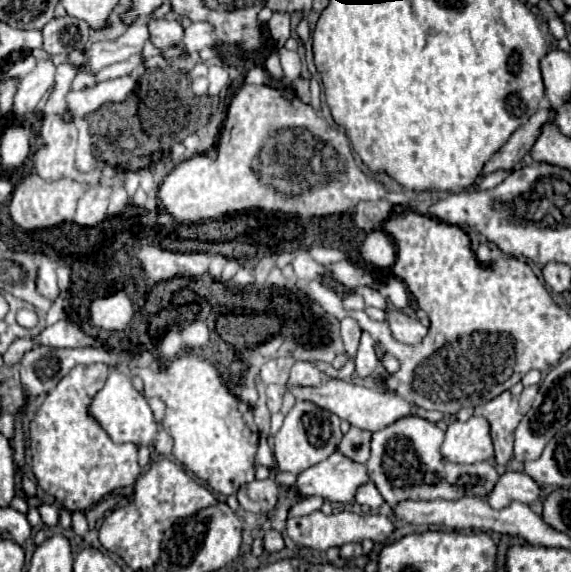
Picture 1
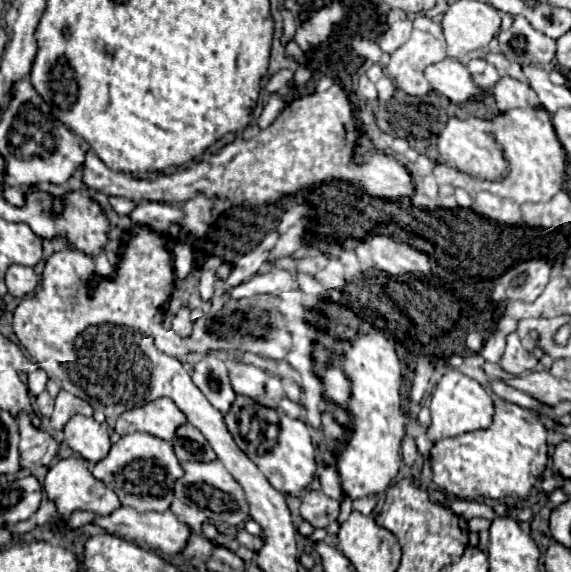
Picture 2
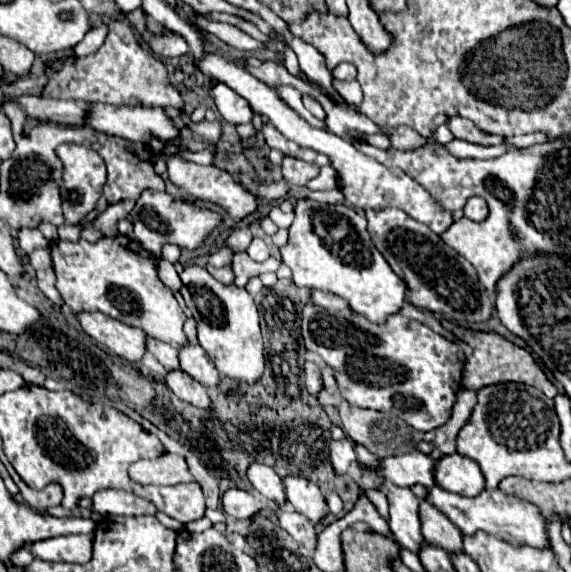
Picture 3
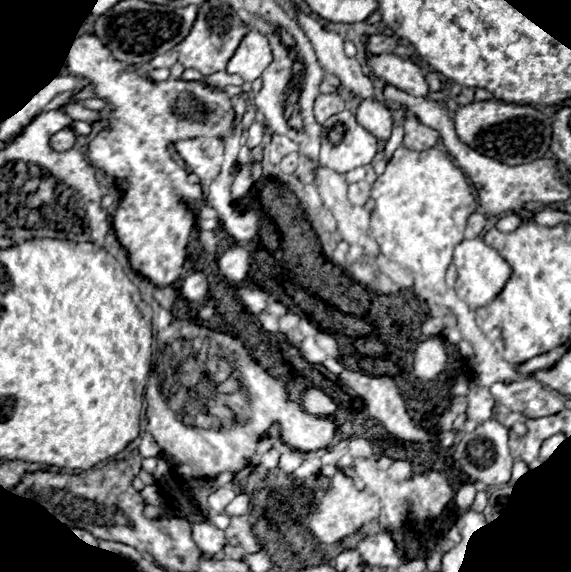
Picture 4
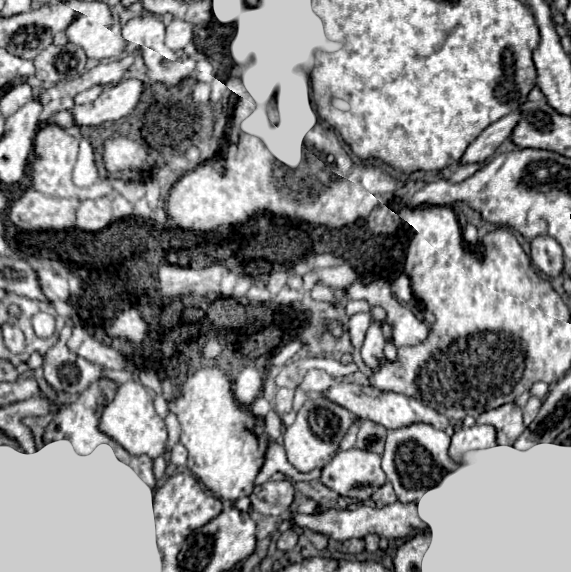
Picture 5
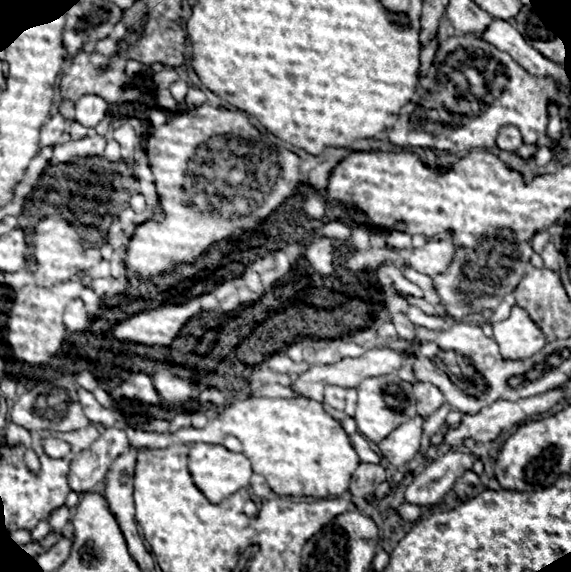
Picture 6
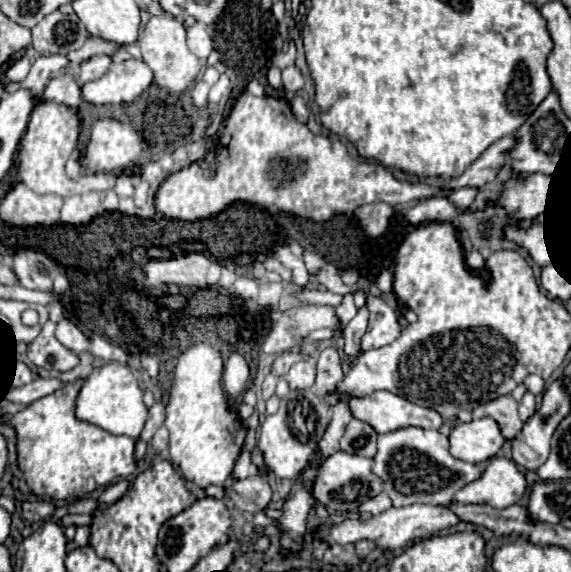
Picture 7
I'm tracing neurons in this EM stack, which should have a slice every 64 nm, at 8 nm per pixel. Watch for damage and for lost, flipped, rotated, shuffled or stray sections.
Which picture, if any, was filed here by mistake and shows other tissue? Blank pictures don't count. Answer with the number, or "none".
3

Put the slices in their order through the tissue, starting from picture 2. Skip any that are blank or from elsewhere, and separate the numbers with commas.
2, 7, 5, 1, 6, 4

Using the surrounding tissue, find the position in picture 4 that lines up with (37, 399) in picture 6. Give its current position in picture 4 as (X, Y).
(485, 470)

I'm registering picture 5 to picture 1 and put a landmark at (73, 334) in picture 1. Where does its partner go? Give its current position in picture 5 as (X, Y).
(92, 342)

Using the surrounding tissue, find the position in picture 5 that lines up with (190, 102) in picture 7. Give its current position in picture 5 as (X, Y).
(191, 102)

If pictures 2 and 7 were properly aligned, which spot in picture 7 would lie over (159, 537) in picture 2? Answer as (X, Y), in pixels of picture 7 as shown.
(408, 532)

